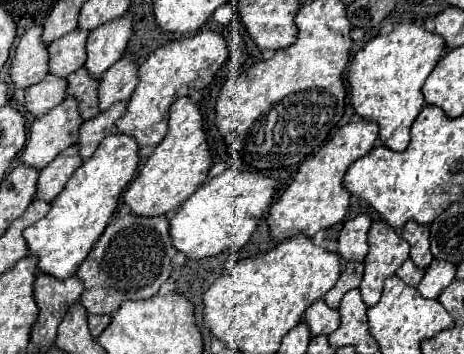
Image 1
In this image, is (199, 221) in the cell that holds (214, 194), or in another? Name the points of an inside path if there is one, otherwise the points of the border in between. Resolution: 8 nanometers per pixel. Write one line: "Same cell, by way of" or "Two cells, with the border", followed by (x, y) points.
Same cell, by way of (197, 220)

